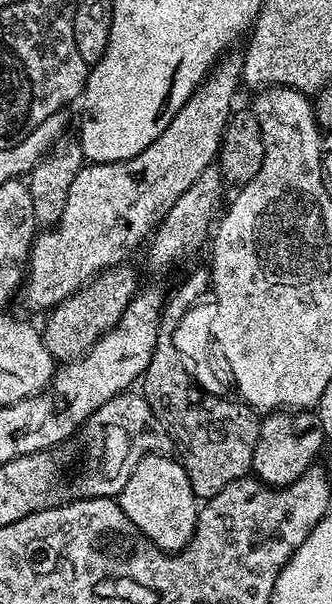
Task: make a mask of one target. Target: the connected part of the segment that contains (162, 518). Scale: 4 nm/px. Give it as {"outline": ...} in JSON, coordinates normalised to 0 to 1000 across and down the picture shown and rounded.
{"outline":[[[515,753],[434,755],[428,765],[404,772],[404,785],[392,785],[380,805],[367,805],[355,833],[380,858],[392,858],[404,871],[416,871],[425,884],[500,916],[548,912],[590,876],[596,846],[590,820],[572,805],[560,778],[539,760]]]}

